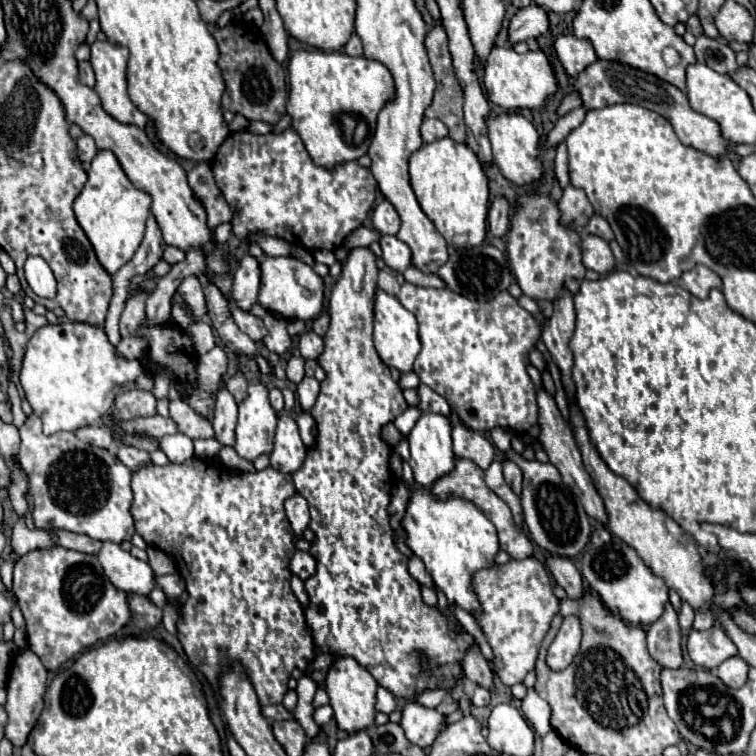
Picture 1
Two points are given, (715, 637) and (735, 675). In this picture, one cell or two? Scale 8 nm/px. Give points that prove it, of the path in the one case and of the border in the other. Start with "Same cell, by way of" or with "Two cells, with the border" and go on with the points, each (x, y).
Two cells, with the border (715, 671), (718, 669), (718, 666), (722, 664), (722, 662), (725, 662), (726, 660), (728, 660), (728, 658), (733, 658), (734, 656), (739, 655)

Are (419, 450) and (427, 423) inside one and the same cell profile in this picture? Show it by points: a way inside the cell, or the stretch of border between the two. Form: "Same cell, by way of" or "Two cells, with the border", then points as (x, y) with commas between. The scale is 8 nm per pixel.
Same cell, by way of (417, 450)

